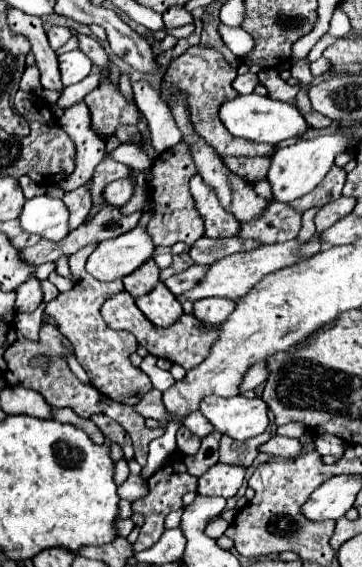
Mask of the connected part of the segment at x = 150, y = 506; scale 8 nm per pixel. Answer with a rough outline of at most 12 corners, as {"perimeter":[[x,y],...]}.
{"perimeter":[[171,459],[133,501],[145,517],[135,551],[153,547],[163,535],[165,515],[183,507],[197,491],[181,459]]}

